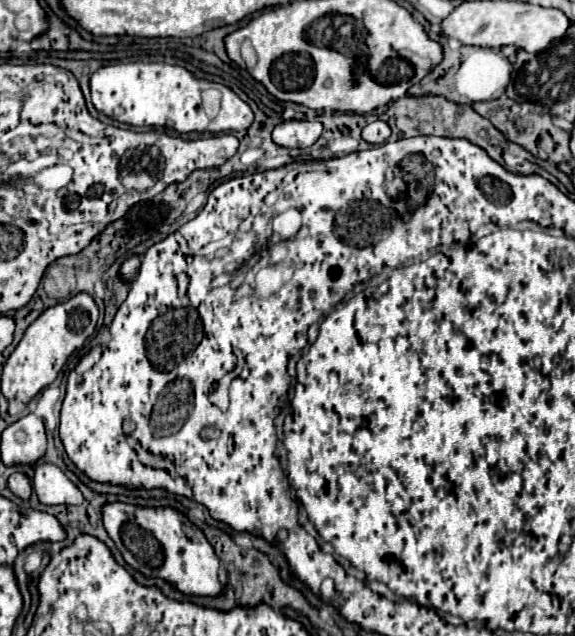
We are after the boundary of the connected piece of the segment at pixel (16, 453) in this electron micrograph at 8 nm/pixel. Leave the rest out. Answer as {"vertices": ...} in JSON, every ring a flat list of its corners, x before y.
{"vertices":[[29,414,5,428,1,436,1,462,5,466,35,464,43,458,45,448,45,426,35,414]]}

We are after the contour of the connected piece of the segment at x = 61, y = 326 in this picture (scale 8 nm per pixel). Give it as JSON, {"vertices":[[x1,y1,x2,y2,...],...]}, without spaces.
{"vertices":[[81,292,67,302,47,308,23,334,21,342,9,356,3,376,1,376,1,392,7,400,19,400,29,404,43,388,47,388,67,362,67,358,83,346,83,342,95,332,97,324,97,304,87,292]]}

